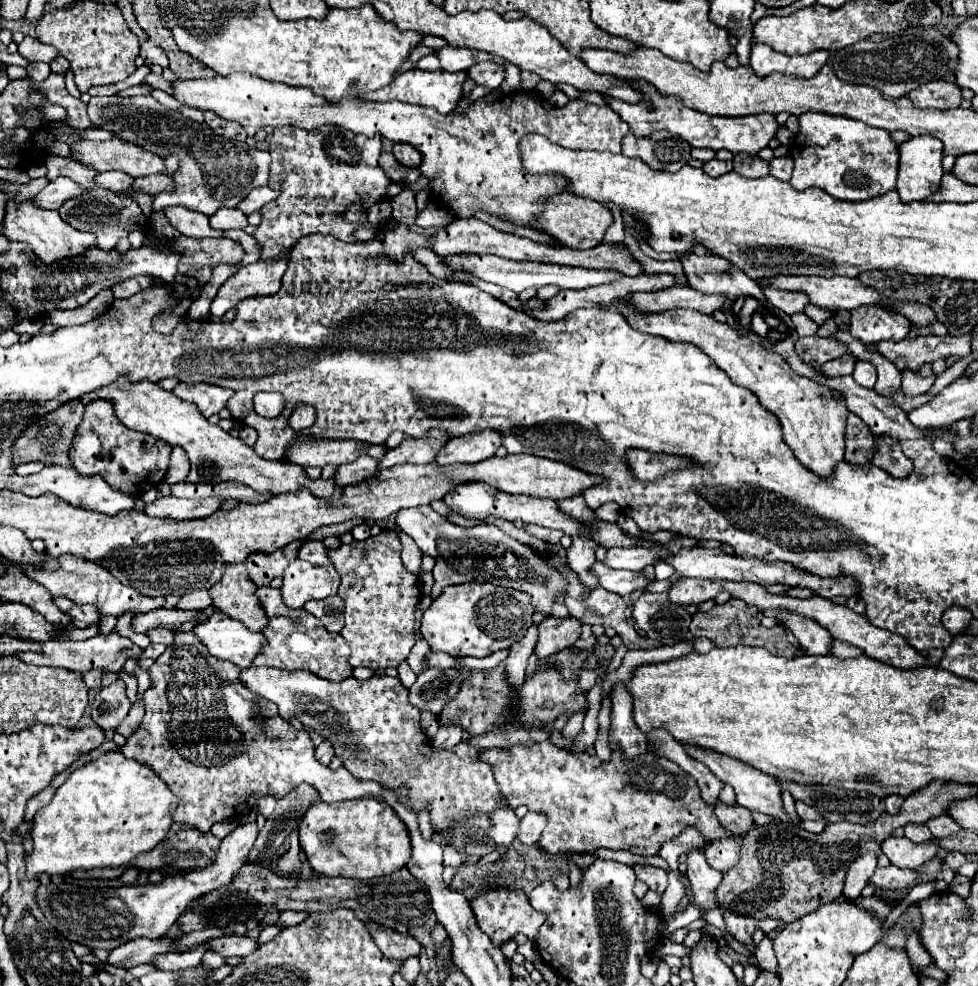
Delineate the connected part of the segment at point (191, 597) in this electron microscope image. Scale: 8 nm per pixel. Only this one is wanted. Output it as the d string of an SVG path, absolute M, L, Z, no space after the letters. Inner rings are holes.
M199 589L193 593L187 593L181 597L179 601L179 609L193 609L193 611L203 611L213 603L213 599L209 597L209 591Z

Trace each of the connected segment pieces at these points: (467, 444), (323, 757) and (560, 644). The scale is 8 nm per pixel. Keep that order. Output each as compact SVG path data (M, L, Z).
M483 429L477 433L451 437L449 445L445 445L437 455L437 463L439 465L479 463L493 457L501 445L503 445L503 435L495 429Z
M323 741L319 747L317 747L317 759L323 763L323 765L329 765L331 757L335 755L335 749L333 745L329 745L329 741Z
M547 617L539 623L539 641L537 641L537 657L545 659L561 649L569 649L581 637L581 623L575 617Z

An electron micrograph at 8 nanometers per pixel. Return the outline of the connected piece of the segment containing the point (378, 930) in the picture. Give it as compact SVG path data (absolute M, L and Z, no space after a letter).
M373 921L367 925L367 929L373 933L373 939L375 939L379 951L387 959L405 961L407 957L419 957L419 953L421 953L421 943L413 935L395 933L393 929L385 929Z

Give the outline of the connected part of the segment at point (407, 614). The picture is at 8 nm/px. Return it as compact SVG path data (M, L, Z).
M385 529L365 543L355 543L355 553L353 545L341 545L327 549L327 555L337 573L341 573L337 591L345 603L345 627L341 635L351 649L351 667L369 667L375 671L397 667L415 645L415 607L421 597L419 577L405 569L401 561L397 533Z

